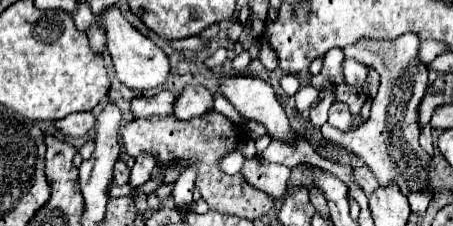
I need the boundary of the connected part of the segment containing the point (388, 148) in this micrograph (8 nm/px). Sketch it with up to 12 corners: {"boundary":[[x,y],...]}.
{"boundary":[[414,33],[358,39],[344,57],[374,67],[370,117],[322,135],[408,195],[434,171],[418,143],[428,67]]}

